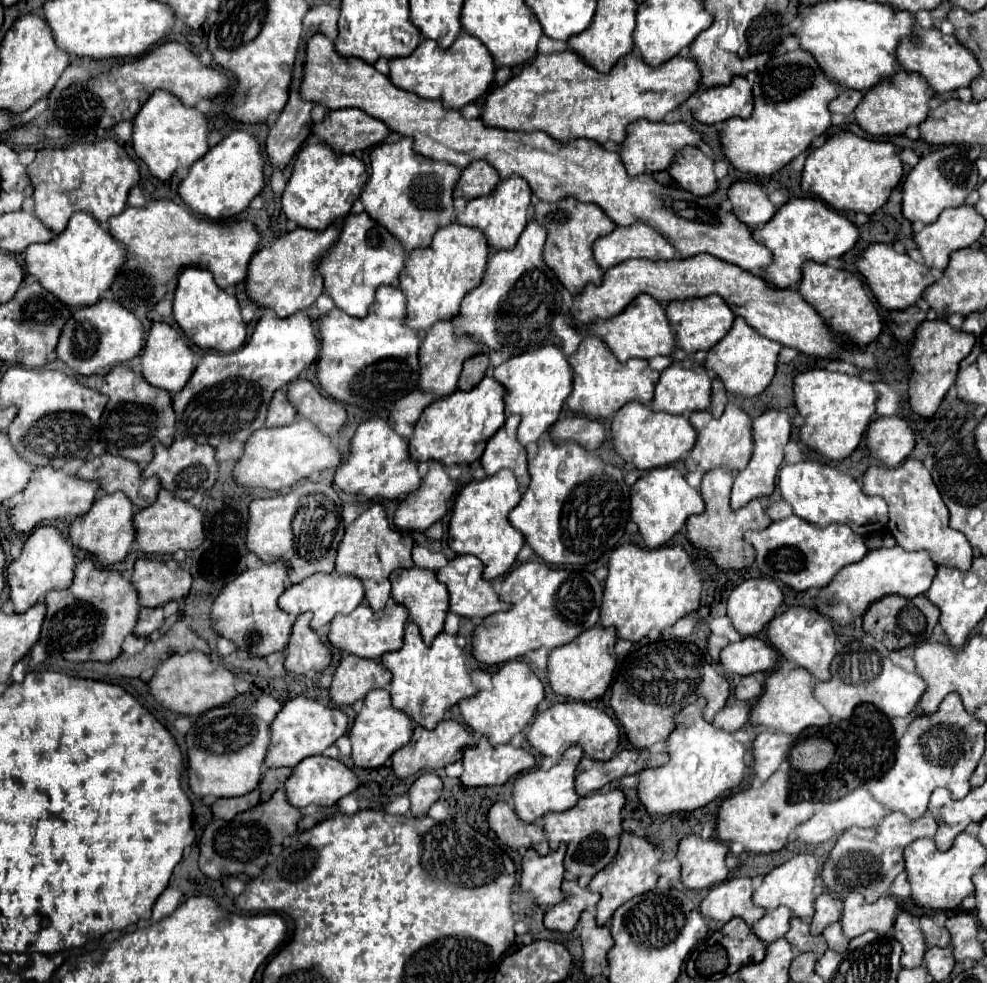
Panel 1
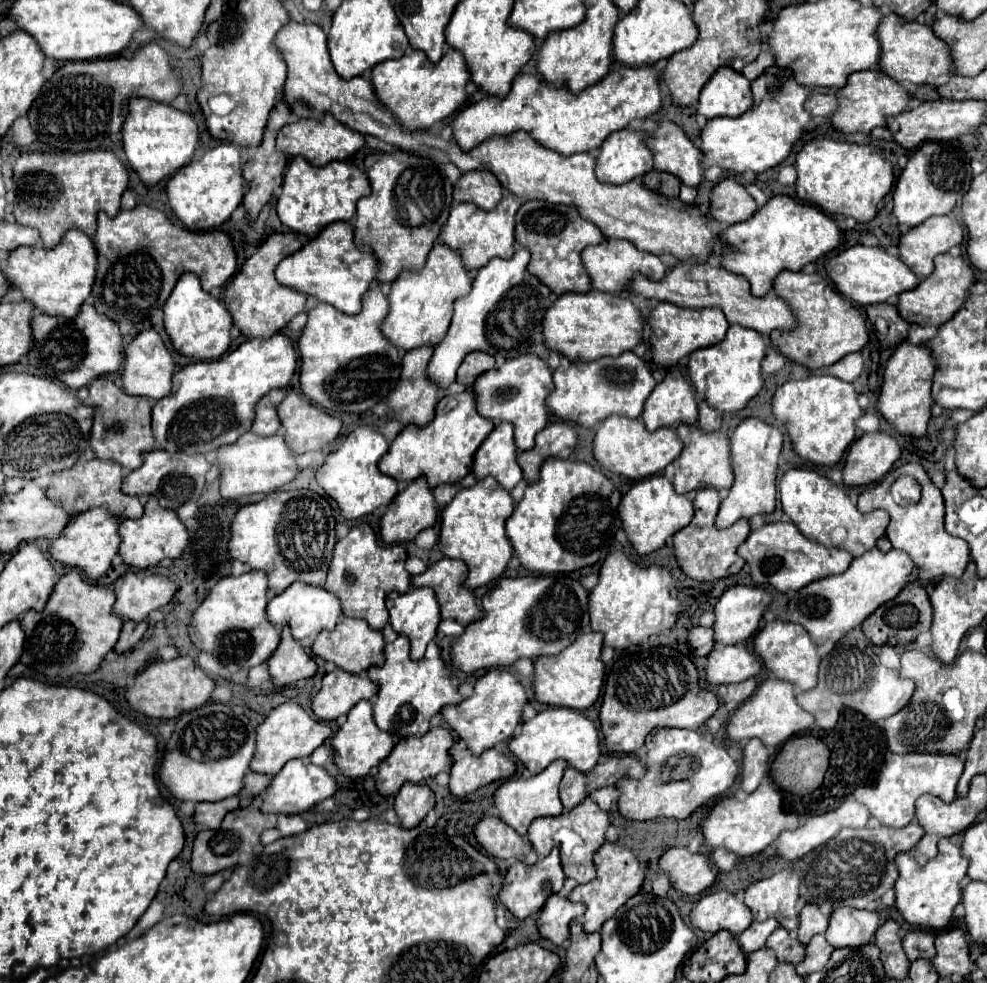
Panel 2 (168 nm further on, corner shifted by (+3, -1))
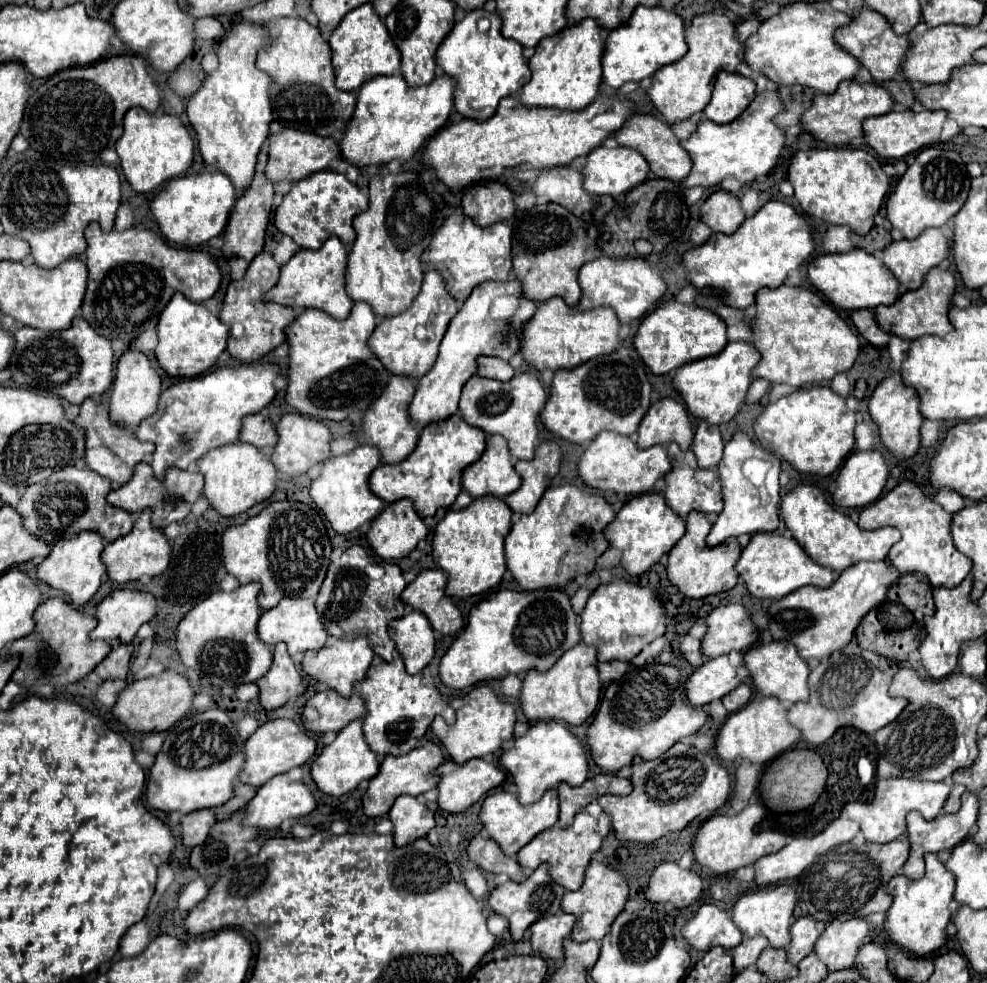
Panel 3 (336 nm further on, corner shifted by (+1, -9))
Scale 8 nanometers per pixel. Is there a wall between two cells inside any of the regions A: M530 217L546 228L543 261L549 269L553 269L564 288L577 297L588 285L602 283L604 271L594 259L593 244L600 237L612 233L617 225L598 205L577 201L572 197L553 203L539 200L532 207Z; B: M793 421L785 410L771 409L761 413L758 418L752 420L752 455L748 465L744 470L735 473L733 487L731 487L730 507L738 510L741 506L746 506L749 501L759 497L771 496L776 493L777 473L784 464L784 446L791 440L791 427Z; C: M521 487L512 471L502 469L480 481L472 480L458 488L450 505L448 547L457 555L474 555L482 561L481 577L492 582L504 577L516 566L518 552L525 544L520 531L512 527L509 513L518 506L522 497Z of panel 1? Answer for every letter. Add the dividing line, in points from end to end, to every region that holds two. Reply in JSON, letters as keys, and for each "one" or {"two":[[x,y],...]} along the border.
{"A":"one","B":"one","C":"one"}

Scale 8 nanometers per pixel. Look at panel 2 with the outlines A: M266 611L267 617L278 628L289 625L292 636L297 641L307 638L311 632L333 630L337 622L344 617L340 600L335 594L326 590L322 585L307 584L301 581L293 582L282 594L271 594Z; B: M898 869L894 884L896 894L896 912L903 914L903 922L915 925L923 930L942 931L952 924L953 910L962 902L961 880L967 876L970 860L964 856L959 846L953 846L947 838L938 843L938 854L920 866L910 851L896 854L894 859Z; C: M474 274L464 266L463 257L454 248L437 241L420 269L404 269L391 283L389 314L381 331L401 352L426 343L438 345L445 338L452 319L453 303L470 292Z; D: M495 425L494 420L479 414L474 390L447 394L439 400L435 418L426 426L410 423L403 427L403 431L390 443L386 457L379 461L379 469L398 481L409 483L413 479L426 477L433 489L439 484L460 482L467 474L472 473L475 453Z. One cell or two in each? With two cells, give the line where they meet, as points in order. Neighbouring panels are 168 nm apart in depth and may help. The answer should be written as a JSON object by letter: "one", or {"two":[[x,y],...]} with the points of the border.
{"A":"one","B":"one","C":"one","D":"one"}

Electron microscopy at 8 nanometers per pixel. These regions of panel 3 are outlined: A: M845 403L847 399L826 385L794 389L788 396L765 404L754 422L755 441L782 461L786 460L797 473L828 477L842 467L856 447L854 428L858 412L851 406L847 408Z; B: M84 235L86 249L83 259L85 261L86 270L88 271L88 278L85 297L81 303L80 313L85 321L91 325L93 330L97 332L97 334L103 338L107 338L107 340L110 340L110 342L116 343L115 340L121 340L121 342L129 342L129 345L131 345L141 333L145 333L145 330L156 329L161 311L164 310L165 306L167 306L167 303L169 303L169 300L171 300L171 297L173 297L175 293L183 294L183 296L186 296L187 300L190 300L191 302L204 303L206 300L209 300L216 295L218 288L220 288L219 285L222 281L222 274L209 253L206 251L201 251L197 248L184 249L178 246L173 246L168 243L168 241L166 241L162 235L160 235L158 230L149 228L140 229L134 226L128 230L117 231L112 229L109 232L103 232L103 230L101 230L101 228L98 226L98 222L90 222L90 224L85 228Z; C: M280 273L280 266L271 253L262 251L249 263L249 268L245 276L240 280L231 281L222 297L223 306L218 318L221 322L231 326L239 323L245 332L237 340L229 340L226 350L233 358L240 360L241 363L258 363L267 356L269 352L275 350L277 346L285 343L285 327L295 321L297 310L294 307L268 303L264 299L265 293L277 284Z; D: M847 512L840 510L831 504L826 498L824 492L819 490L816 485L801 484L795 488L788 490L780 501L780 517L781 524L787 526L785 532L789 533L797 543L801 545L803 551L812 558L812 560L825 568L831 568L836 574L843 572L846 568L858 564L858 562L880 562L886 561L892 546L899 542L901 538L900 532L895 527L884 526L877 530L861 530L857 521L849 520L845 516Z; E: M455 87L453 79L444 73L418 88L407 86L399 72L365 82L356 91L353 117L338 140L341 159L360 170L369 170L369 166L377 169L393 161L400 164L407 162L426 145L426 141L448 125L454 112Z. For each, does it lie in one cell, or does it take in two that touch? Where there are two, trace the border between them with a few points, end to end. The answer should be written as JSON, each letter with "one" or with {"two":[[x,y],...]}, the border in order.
{"A":"one","B":"one","C":"one","D":"one","E":"one"}

